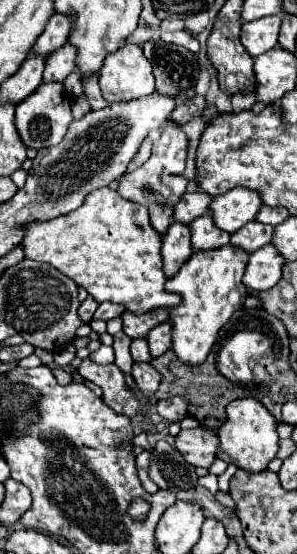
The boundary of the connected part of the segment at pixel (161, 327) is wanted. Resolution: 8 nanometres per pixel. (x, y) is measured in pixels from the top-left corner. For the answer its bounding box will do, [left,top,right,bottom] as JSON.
[146,322,170,358]

